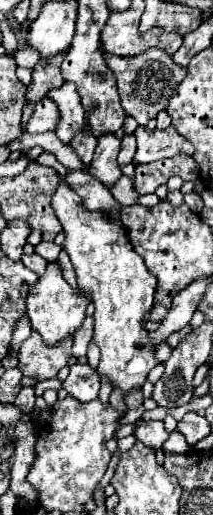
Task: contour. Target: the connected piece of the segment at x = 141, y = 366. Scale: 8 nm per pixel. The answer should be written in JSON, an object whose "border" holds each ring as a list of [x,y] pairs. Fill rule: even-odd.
{"border":[[[60,181],[52,195],[52,209],[66,233],[64,249],[76,269],[78,287],[86,291],[96,307],[94,311],[94,343],[100,347],[98,375],[112,383],[112,389],[122,389],[128,395],[132,389],[140,389],[150,373],[158,365],[156,347],[150,345],[148,331],[144,329],[144,315],[154,307],[156,279],[148,273],[140,255],[134,253],[130,239],[122,227],[106,219],[100,212],[86,211],[82,199]]]}

